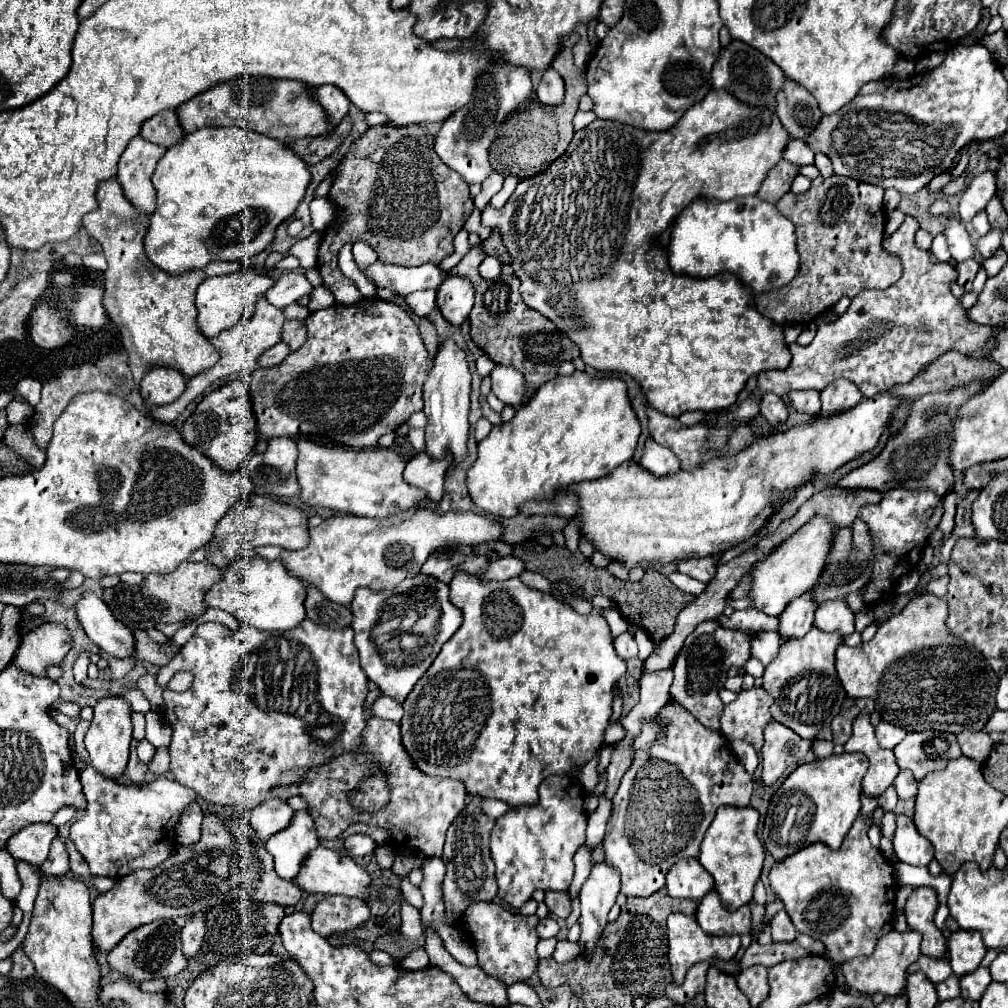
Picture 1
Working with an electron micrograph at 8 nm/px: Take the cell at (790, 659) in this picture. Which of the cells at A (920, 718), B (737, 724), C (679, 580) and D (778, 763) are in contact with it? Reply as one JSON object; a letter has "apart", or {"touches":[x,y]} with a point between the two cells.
{"A":{"touches":[837,674]},"B":{"touches":[772,701]},"C":"apart","D":{"touches":[791,729]}}

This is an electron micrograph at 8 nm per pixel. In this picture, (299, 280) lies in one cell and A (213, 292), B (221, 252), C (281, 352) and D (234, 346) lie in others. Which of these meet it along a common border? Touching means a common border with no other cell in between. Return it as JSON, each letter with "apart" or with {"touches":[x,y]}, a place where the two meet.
{"A":{"touches":[271,288]},"B":"apart","C":"apart","D":{"touches":[271,304]}}

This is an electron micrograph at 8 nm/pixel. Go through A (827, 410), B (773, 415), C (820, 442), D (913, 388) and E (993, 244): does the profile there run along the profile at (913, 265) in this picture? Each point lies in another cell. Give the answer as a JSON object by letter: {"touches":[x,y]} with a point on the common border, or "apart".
{"A":{"touches":[849,381]},"B":{"touches":[773,392]},"C":{"touches":[874,395]},"D":{"touches":[925,366]},"E":"apart"}

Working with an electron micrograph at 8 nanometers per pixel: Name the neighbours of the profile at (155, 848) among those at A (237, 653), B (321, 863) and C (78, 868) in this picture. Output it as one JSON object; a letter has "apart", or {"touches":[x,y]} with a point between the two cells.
{"A":{"touches":[185,786]},"B":"apart","C":{"touches":[82,857]}}

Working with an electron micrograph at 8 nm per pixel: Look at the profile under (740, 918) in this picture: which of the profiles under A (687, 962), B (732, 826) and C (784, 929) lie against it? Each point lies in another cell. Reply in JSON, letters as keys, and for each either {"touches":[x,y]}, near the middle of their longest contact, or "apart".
{"A":{"touches":[701,927]},"B":{"touches":[723,906]},"C":"apart"}

